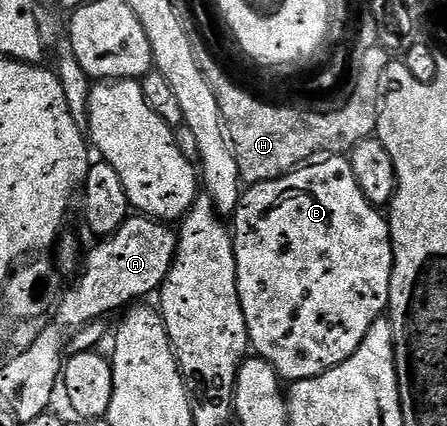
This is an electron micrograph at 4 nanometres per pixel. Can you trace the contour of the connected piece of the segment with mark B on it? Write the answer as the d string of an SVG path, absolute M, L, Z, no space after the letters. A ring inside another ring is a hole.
M326 156L321 160L303 164L282 178L255 182L249 188L243 189L242 199L238 201L238 207L232 216L232 233L236 252L236 280L240 292L240 304L244 308L244 320L248 324L250 345L253 353L278 373L279 379L293 384L300 380L318 378L324 372L336 368L344 360L348 360L348 356L352 356L356 348L360 348L372 324L376 324L376 320L387 313L390 305L390 281L394 267L390 224L387 215L379 207L372 205L364 196L364 192L360 192L360 184L356 180L356 172L352 172L349 157Z

